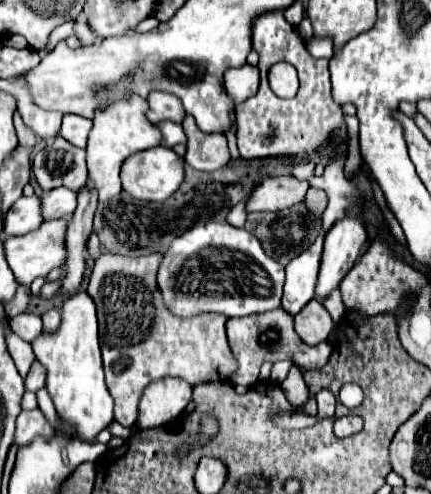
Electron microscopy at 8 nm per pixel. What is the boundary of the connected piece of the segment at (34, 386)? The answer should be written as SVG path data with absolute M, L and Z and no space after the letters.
M34 360L34 364L32 364L32 368L30 368L24 384L26 384L28 390L34 390L34 392L36 392L36 390L40 390L40 388L44 386L44 382L46 382L44 366L42 366L38 360Z

